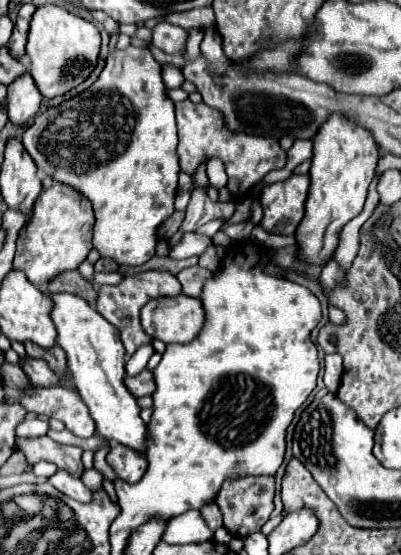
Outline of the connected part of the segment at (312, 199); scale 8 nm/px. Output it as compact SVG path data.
M329 117L329 121L321 125L321 133L313 137L313 157L309 169L311 185L305 205L305 217L295 233L303 259L311 263L331 259L339 243L339 231L363 209L367 187L373 181L377 161L379 149L373 137L369 137L369 129L349 125L349 121L341 121L341 117Z

